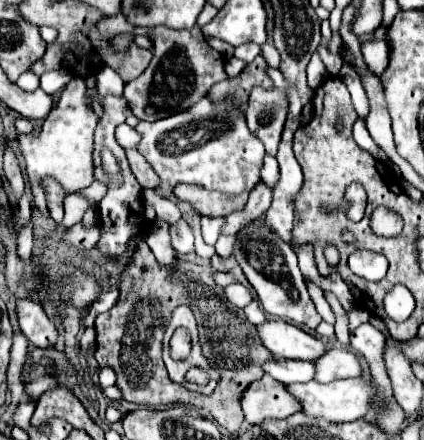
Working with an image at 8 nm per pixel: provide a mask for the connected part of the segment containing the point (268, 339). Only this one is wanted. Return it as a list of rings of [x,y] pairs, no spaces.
[[[282,319],[264,321],[256,325],[256,329],[262,345],[266,345],[274,357],[314,361],[326,353],[326,345],[320,339]]]

